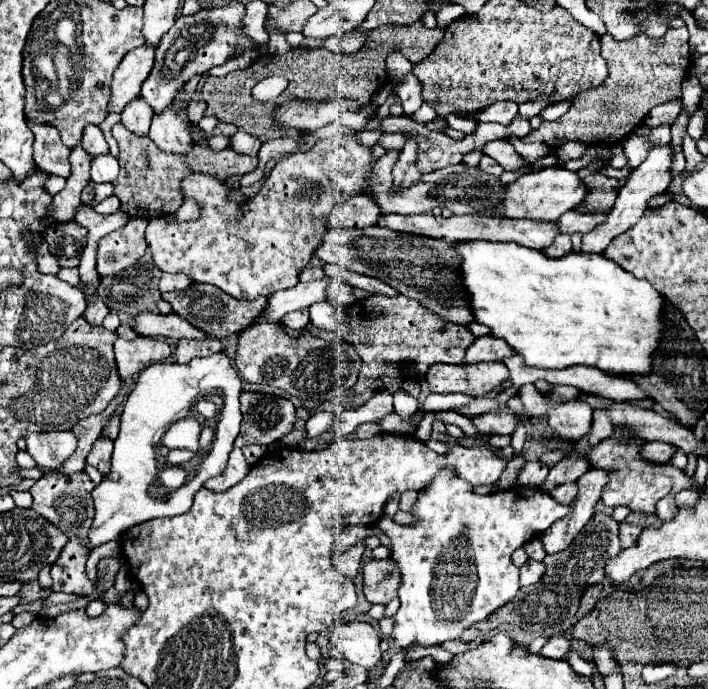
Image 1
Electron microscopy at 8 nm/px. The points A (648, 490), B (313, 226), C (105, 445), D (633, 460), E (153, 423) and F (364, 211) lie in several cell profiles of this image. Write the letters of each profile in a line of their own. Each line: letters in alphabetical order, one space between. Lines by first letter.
A D
B
C
E
F

